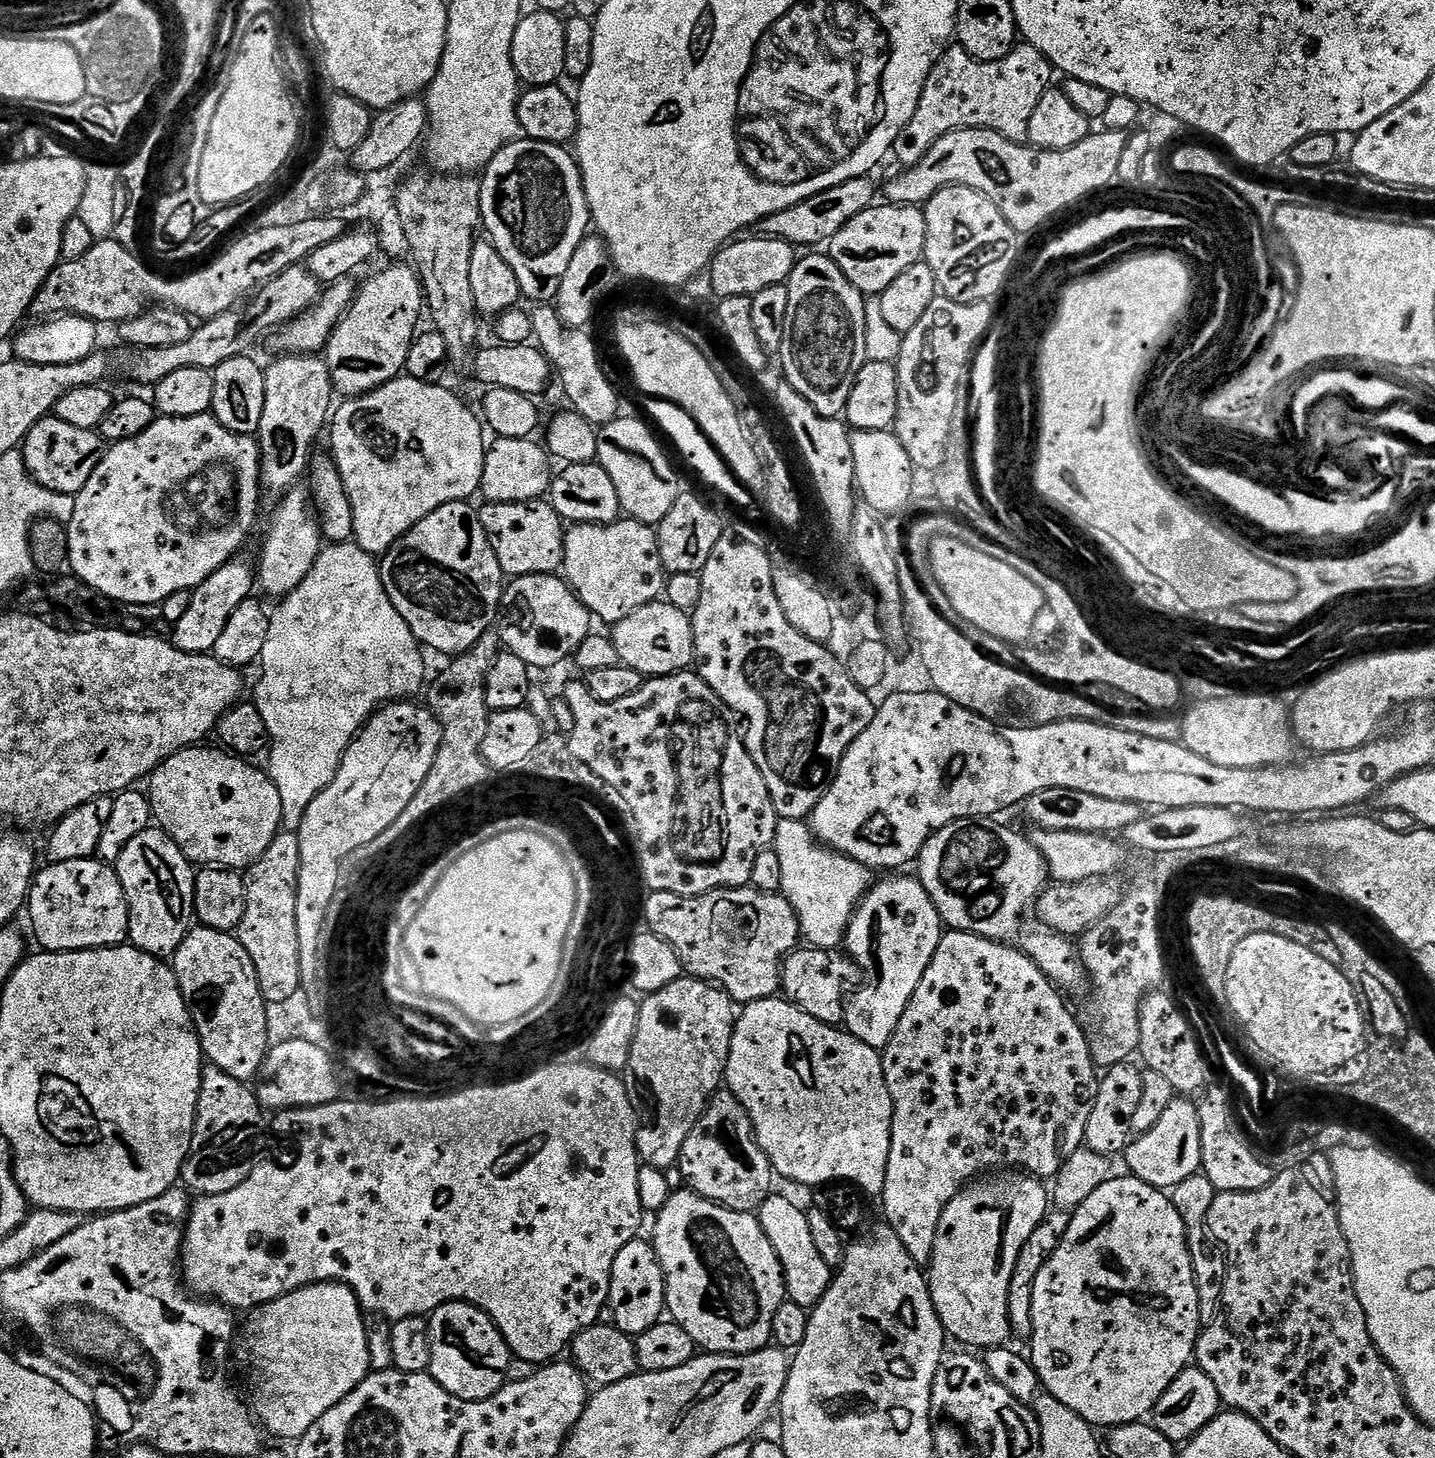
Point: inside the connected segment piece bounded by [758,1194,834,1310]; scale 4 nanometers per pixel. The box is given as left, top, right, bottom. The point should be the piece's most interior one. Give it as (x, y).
(807, 1276)

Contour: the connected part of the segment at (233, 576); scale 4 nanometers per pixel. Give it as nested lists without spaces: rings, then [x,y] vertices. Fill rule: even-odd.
[[[233,558],[228,563],[223,564],[206,582],[202,582],[192,592],[190,598],[190,610],[178,618],[178,622],[171,629],[170,639],[178,650],[183,652],[199,652],[208,654],[213,651],[218,642],[218,637],[222,635],[222,629],[226,627],[226,622],[230,622],[230,614],[242,606],[244,600],[253,595],[254,588],[254,568],[241,558]]]

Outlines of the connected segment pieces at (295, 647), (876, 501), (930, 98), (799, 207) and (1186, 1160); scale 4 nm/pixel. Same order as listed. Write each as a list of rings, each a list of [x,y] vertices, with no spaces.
[[[355,542],[329,543],[314,562],[310,574],[306,574],[306,578],[302,578],[298,587],[277,604],[280,605],[277,606],[276,612],[274,608],[271,613],[270,630],[266,634],[266,646],[262,646],[262,654],[258,661],[260,681],[256,684],[254,703],[258,714],[262,714],[262,722],[266,722],[270,741],[266,771],[271,776],[274,786],[278,786],[278,794],[282,798],[282,824],[285,829],[296,830],[299,829],[310,802],[314,802],[314,798],[318,798],[318,794],[322,794],[322,790],[326,790],[326,786],[330,786],[330,782],[334,782],[334,774],[338,774],[338,766],[342,762],[346,750],[352,744],[352,739],[360,733],[365,722],[376,713],[376,709],[386,704],[403,701],[405,698],[415,697],[412,695],[420,687],[422,687],[421,689],[425,687],[423,656],[425,653],[422,651],[420,641],[414,638],[410,626],[406,626],[406,618],[402,618],[402,614],[398,614],[398,610],[394,610],[394,602],[390,602],[390,598],[386,594],[386,586],[382,586],[377,557],[371,556],[369,552],[359,548]]]
[[[855,430],[850,435],[850,450],[854,453],[856,490],[871,511],[887,518],[900,512],[912,500],[912,483],[918,477],[917,469],[910,462],[910,454],[898,442],[892,430]]]
[[[1027,42],[1021,43],[1013,52],[1006,54],[1006,58],[998,62],[981,62],[975,60],[965,48],[949,47],[930,70],[926,86],[922,90],[922,98],[918,102],[918,110],[914,110],[914,118],[910,118],[902,134],[898,134],[891,155],[894,160],[896,156],[900,166],[912,168],[928,153],[935,140],[958,128],[989,128],[1010,138],[1010,142],[1026,144],[1030,134],[1030,118],[1034,114],[1034,109],[1038,107],[1042,94],[1046,94],[1053,83],[1052,76],[1054,77],[1052,63],[1033,44]]]
[[[868,176],[850,178],[850,182],[842,182],[830,190],[822,190],[786,210],[778,210],[778,214],[770,214],[770,218],[760,221],[758,225],[759,235],[769,240],[785,240],[787,244],[812,249],[815,249],[818,244],[820,246],[827,245],[828,241],[834,238],[834,234],[838,234],[838,230],[842,230],[842,226],[846,226],[846,222],[850,222],[850,218],[858,218],[858,214],[862,214],[862,210],[873,207],[874,201],[877,199],[877,197],[875,198],[876,188],[870,181]]]
[[[1188,1098],[1172,1100],[1156,1125],[1149,1132],[1139,1133],[1122,1156],[1122,1160],[1128,1163],[1127,1171],[1131,1175],[1161,1190],[1170,1190],[1178,1186],[1178,1182],[1186,1182],[1186,1178],[1197,1175],[1202,1168],[1201,1158],[1200,1110]]]

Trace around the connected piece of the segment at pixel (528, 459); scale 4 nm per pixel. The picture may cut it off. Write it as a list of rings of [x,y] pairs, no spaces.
[[[496,438],[484,453],[479,495],[490,504],[517,504],[541,499],[551,489],[554,464],[543,443],[529,438]]]

